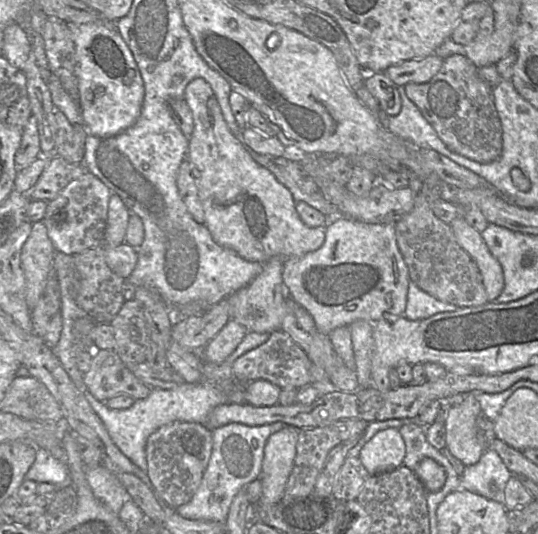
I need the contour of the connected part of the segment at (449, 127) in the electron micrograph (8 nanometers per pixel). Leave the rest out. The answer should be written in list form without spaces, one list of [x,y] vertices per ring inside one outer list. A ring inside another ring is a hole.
[[[451,55],[443,60],[440,71],[427,83],[408,83],[406,96],[421,111],[447,148],[479,163],[490,163],[502,153],[502,126],[494,104],[493,87],[479,77],[479,69],[465,55]]]

